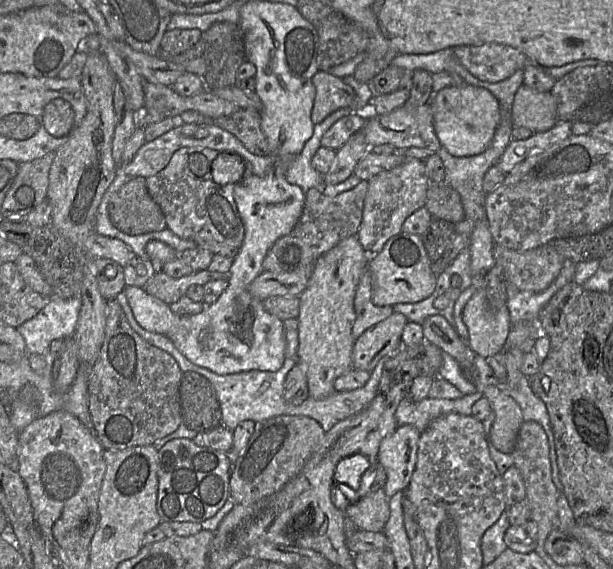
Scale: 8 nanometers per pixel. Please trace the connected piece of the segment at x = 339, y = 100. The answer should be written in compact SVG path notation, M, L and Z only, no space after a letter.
M319 70L312 77L312 83L315 87L315 97L311 121L314 124L322 122L341 108L353 109L356 104L355 91L339 77Z

